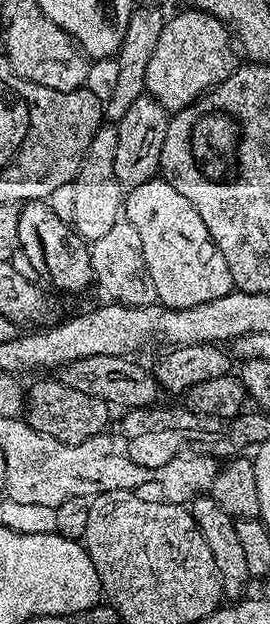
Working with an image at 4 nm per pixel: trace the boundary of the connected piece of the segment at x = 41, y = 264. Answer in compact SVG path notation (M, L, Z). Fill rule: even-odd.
M47 200L26 202L21 206L21 215L19 216L19 250L22 255L25 253L26 260L39 273L46 274L49 277L51 285L58 286L61 290L85 290L88 286L92 287L94 285L89 246L70 223L64 222L58 217L58 213L51 208L51 204Z

